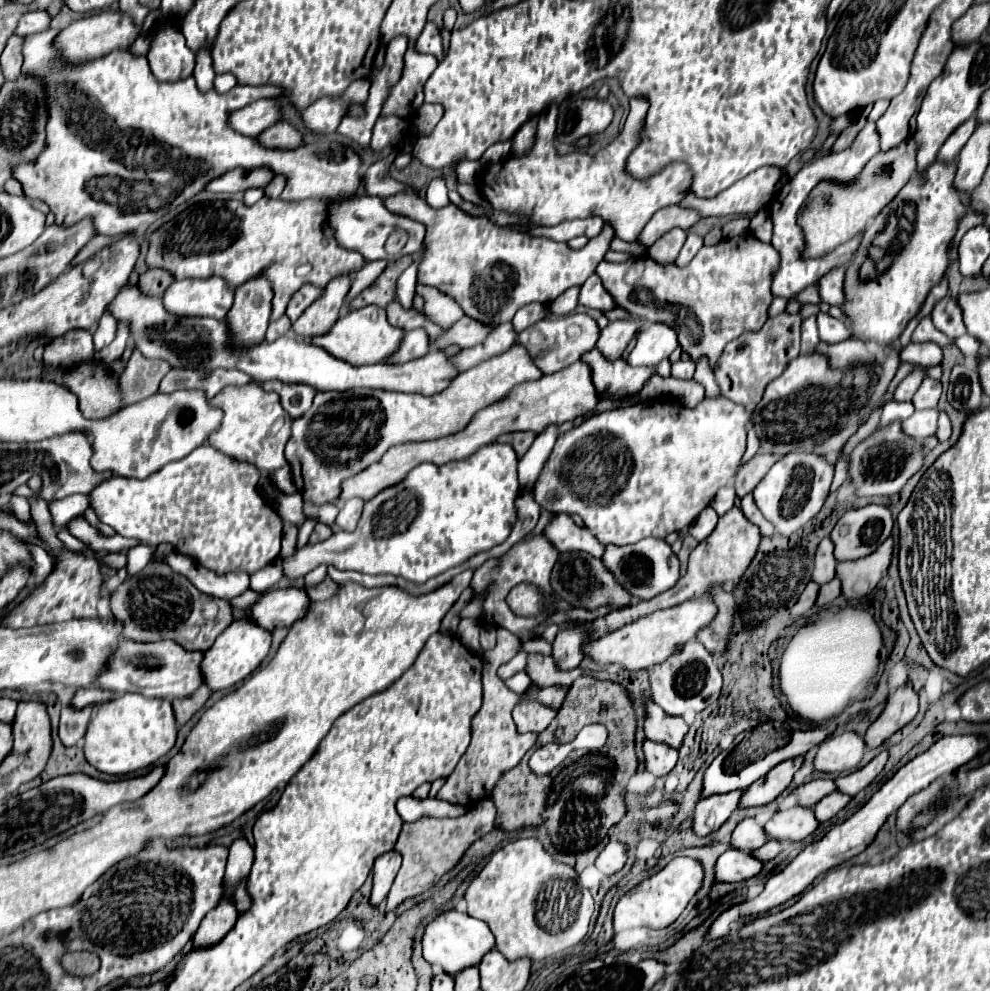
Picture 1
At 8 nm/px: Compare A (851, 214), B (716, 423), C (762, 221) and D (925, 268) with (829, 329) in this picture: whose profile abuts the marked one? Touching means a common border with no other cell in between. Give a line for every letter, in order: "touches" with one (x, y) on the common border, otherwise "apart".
A: apart
B: apart
C: apart
D: touches (848, 327)

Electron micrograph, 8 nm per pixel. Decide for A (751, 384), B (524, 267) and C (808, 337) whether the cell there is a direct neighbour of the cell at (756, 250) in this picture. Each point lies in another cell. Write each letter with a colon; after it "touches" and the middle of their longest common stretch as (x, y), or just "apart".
A: touches (738, 337)
B: touches (598, 265)
C: apart

